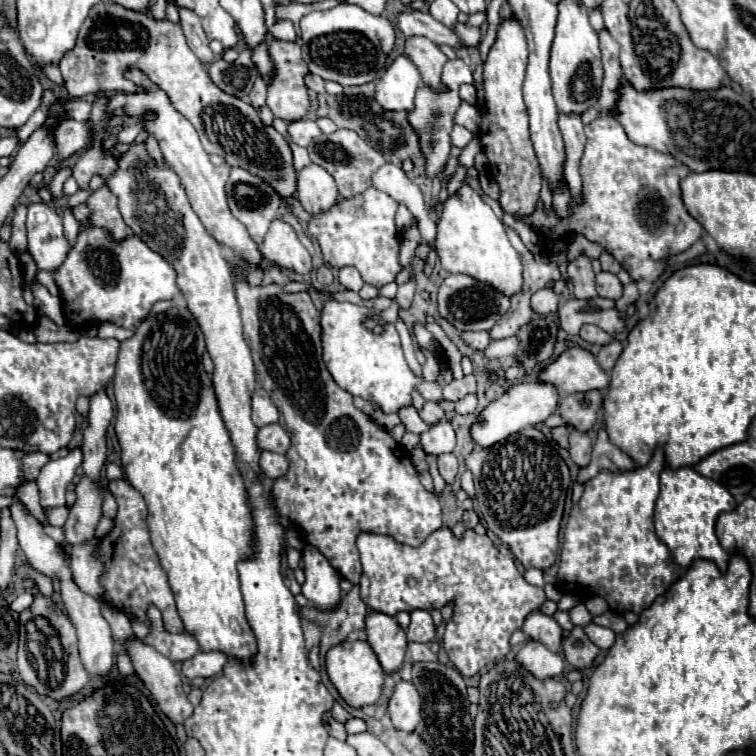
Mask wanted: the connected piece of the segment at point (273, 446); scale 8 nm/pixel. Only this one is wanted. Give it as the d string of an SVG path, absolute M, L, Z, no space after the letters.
M267 424L257 430L257 446L261 450L285 454L289 450L289 444L291 444L289 434L281 424Z

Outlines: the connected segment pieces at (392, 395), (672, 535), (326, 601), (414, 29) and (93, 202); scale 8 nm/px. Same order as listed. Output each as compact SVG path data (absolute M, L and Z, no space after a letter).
M327 300L323 312L321 312L321 326L323 326L323 360L327 370L331 372L333 380L353 396L359 396L367 402L371 402L375 408L383 410L385 414L399 412L405 406L411 406L411 394L419 392L425 400L441 400L441 386L435 382L427 382L421 376L415 376L411 368L405 362L399 334L395 330L395 320L397 320L399 306L393 302L387 310L379 312L375 308L365 308L359 304L351 302L337 302L337 300Z
M665 468L661 474L661 494L655 504L655 532L681 568L689 568L693 560L703 558L715 562L717 568L725 572L729 552L721 548L715 536L715 522L721 512L731 512L735 508L735 498L715 480L701 476L691 468Z
M311 544L303 550L305 560L305 584L303 584L303 596L319 610L327 612L337 608L341 600L341 588L339 588L339 572L333 570L329 560Z
M419 10L399 12L397 14L397 26L403 30L405 36L417 36L419 34L419 36L427 36L435 44L447 44L455 50L467 48L461 44L459 36L451 28L445 28L441 22L431 18L431 14L427 14L427 12L419 12Z
M107 186L95 190L85 204L91 210L91 216L89 216L91 226L105 228L109 236L117 242L133 236L133 230L123 222L123 216L117 206L117 196Z

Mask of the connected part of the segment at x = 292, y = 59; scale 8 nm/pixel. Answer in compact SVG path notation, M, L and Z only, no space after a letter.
M275 40L273 46L269 46L269 56L273 60L273 76L267 88L267 106L277 118L283 118L285 122L305 118L311 108L311 98L307 94L307 86L303 80L309 74L309 68L301 56L301 46L297 46L295 42Z

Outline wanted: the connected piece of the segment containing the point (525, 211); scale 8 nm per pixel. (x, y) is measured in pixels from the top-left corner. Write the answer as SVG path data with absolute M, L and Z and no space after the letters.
M515 18L503 20L497 32L497 40L489 50L483 70L485 86L485 128L479 128L481 148L489 160L487 172L499 184L499 204L511 216L527 218L537 210L541 192L541 170L533 144L529 138L529 116L523 100L523 78L527 66L527 42L525 32Z

